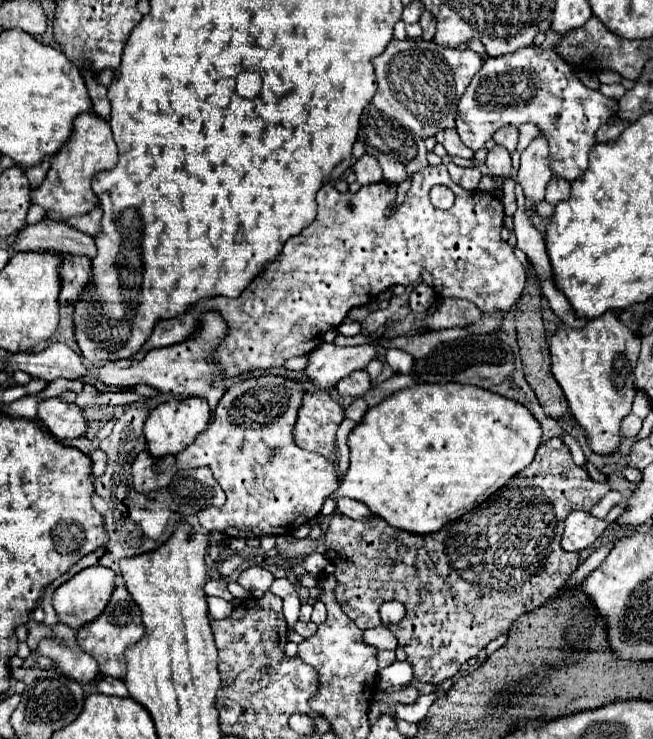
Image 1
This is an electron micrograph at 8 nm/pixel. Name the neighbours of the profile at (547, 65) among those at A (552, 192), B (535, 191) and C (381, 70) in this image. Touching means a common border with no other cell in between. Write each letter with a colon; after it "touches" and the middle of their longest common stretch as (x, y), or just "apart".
A: touches (562, 177)
B: touches (548, 152)
C: touches (464, 92)

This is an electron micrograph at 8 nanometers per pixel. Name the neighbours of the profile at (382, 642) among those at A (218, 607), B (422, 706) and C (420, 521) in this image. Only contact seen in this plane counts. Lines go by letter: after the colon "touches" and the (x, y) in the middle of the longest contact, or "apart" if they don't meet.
A: apart
B: apart
C: apart

